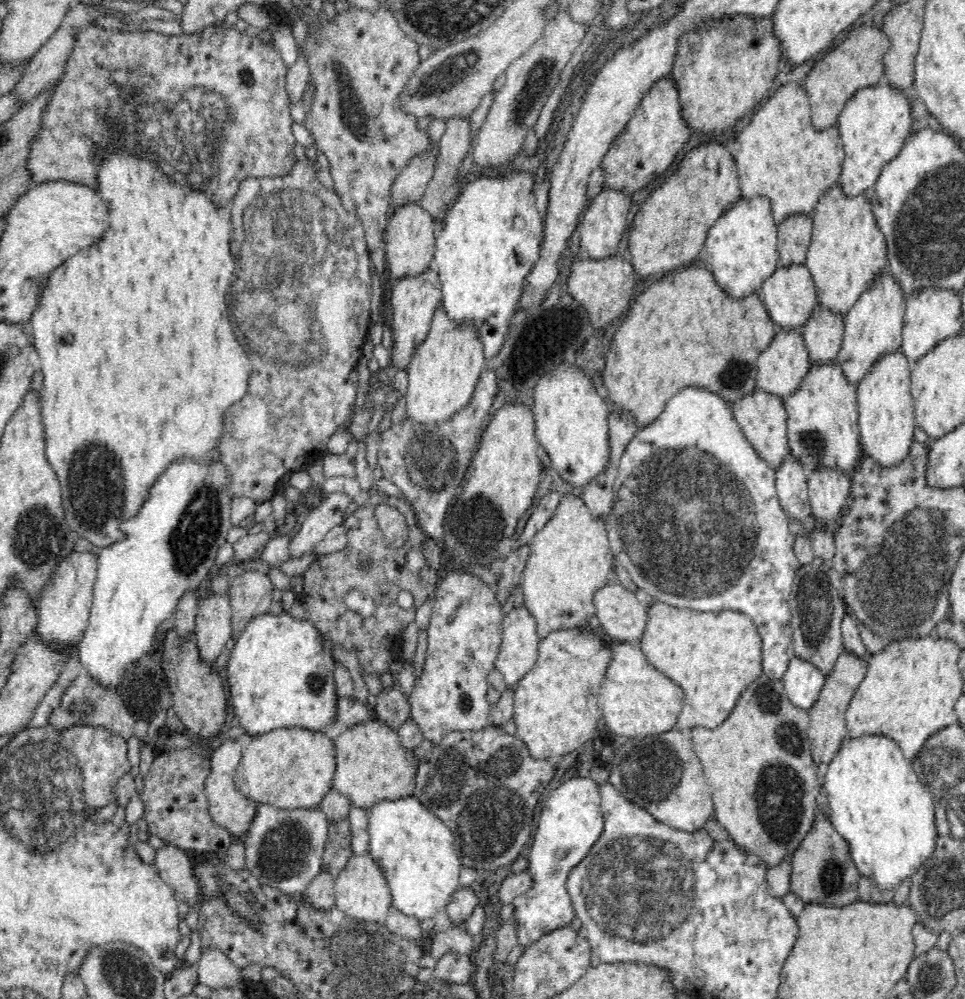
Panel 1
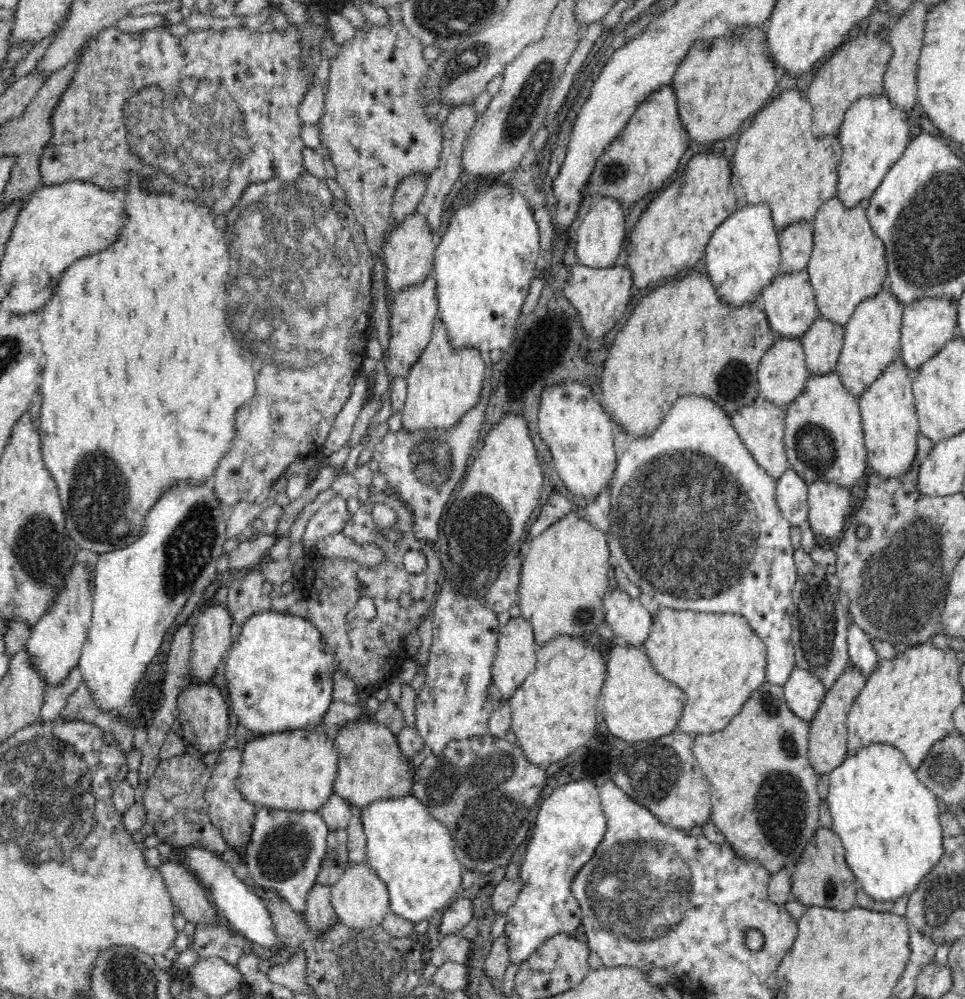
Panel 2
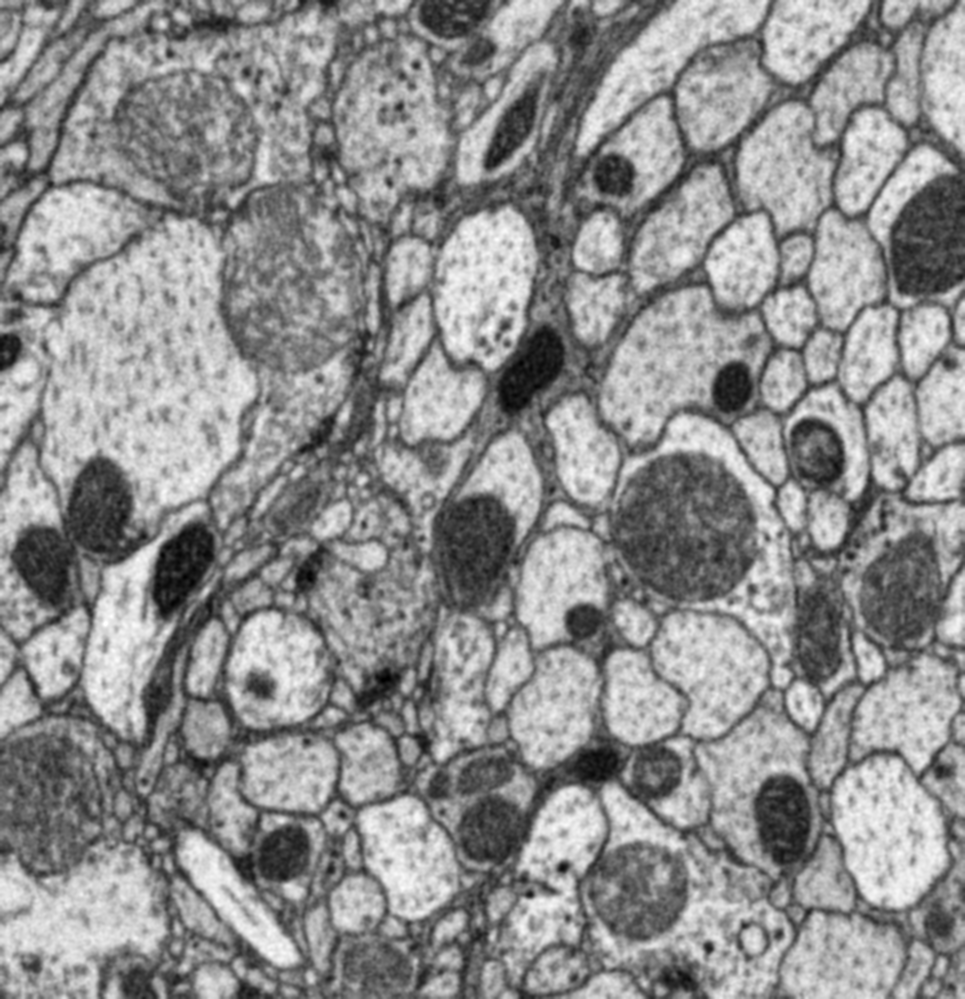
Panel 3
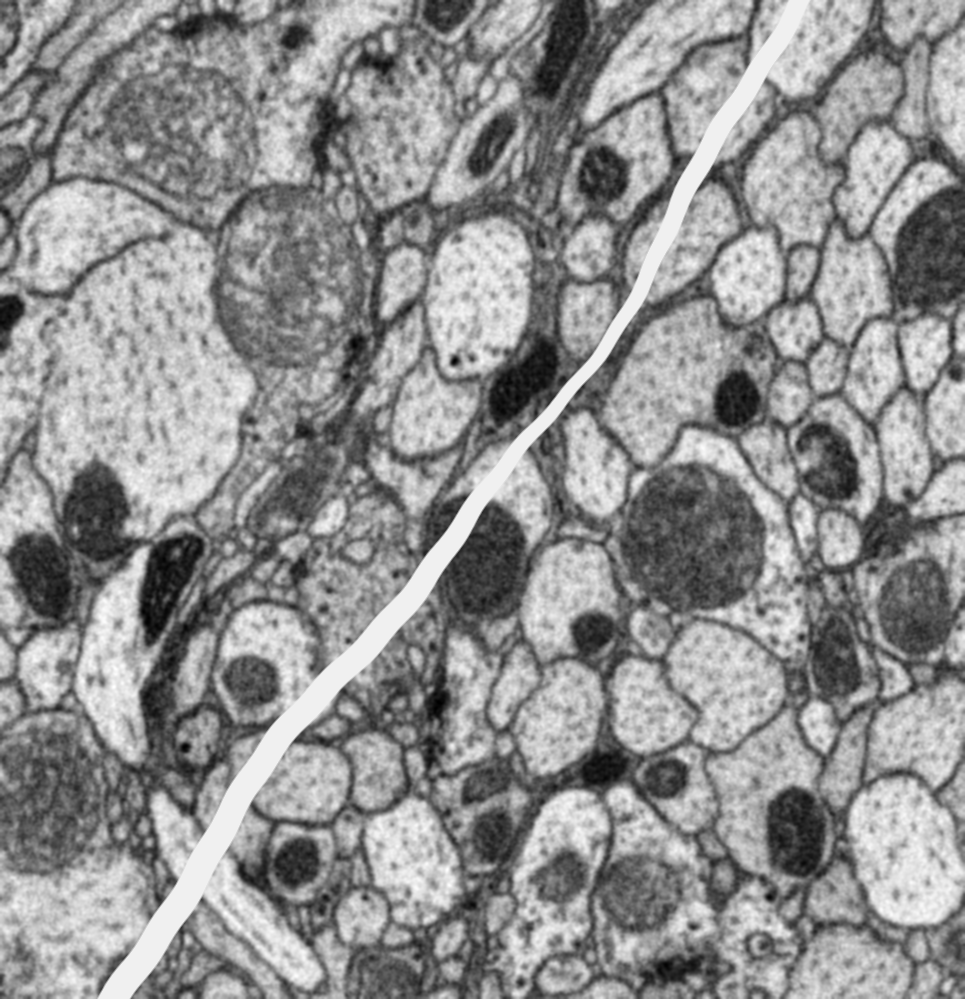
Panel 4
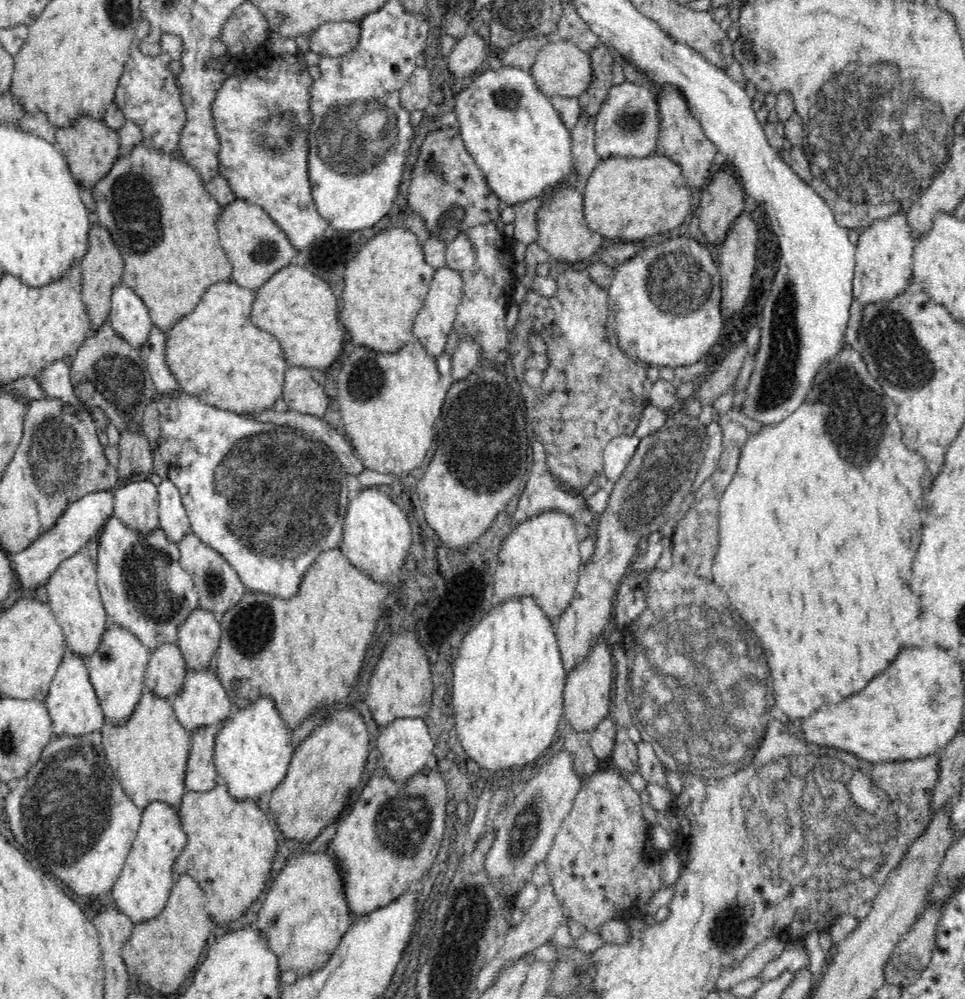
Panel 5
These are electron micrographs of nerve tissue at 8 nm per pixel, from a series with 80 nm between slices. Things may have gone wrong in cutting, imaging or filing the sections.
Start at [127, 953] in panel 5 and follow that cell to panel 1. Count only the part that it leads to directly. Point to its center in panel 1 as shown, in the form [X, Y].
[858, 63]

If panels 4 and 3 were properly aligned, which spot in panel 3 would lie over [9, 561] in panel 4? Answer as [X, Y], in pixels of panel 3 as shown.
[15, 565]

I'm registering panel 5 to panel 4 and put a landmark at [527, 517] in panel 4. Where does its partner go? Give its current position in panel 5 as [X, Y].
[444, 492]

